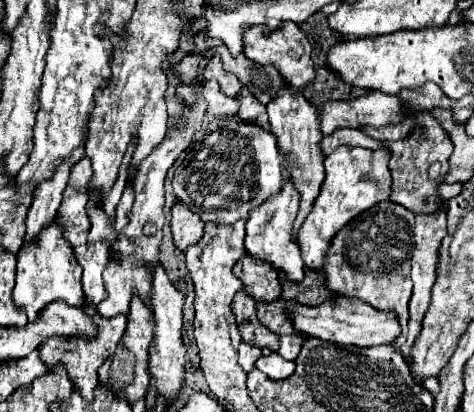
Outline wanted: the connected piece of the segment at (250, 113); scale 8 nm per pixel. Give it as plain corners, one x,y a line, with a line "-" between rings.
243,89
235,99
237,99
239,105
241,105
239,117
241,117
243,121
253,121
253,119
257,119
261,113
265,113
265,105
259,103
259,101
257,101
251,93
247,93
245,89

